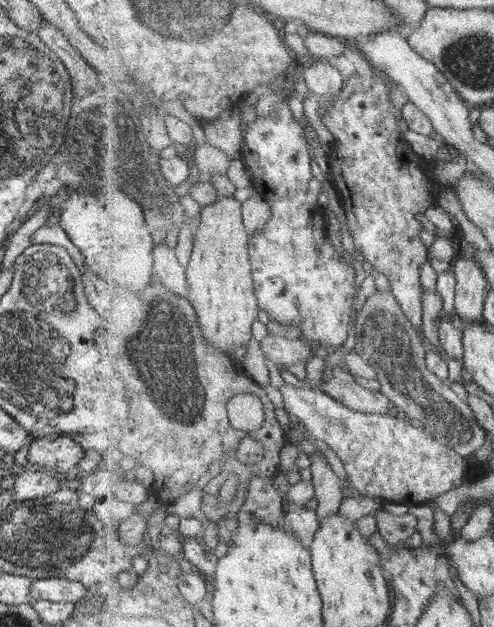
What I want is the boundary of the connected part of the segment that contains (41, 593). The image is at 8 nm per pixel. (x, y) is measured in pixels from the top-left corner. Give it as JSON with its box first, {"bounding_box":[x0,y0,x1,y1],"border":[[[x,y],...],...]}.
{"bounding_box":[29,577,87,604],"border":[[[49,577],[32,580],[29,590],[29,600],[49,600],[52,602],[67,601],[77,604],[85,600],[87,586],[84,583],[70,581],[66,577]]]}

